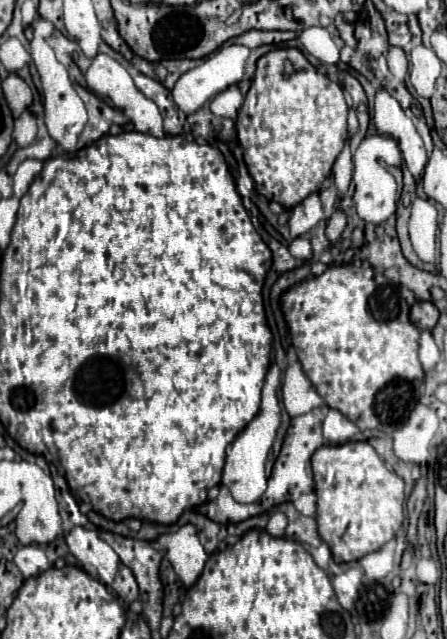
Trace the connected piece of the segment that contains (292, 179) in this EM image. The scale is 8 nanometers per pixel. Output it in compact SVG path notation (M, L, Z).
M274 49L260 57L254 81L236 119L238 141L244 149L244 161L254 179L256 191L268 201L276 201L286 209L296 207L310 193L316 193L330 175L334 159L346 143L346 117L348 107L342 87L336 81L330 81L326 75L318 73L298 49Z

